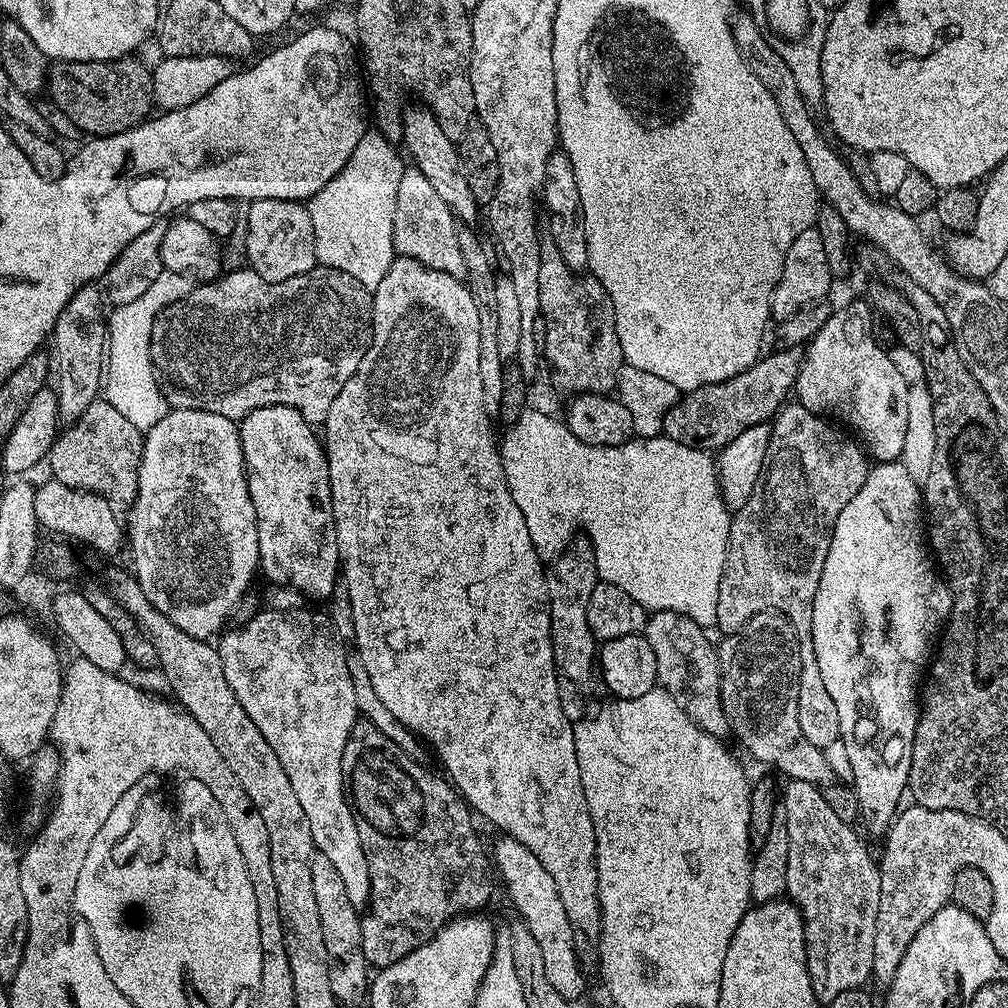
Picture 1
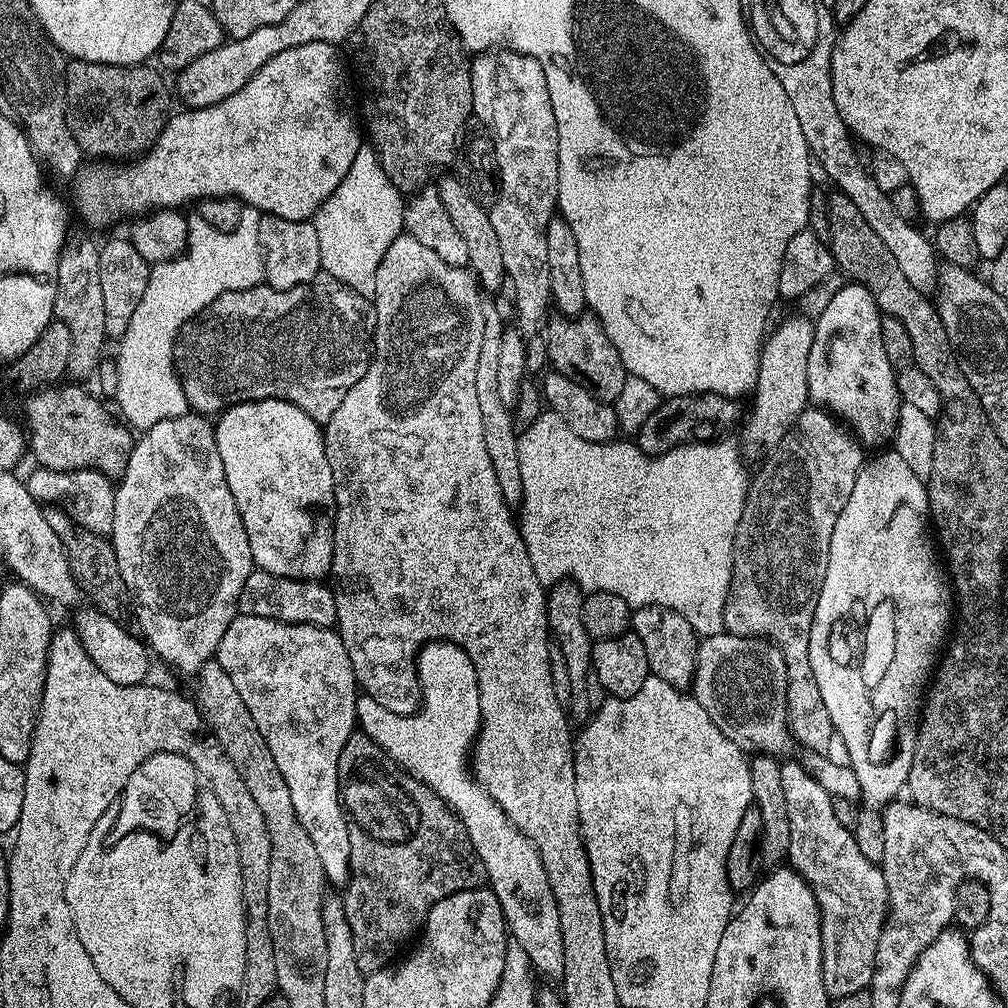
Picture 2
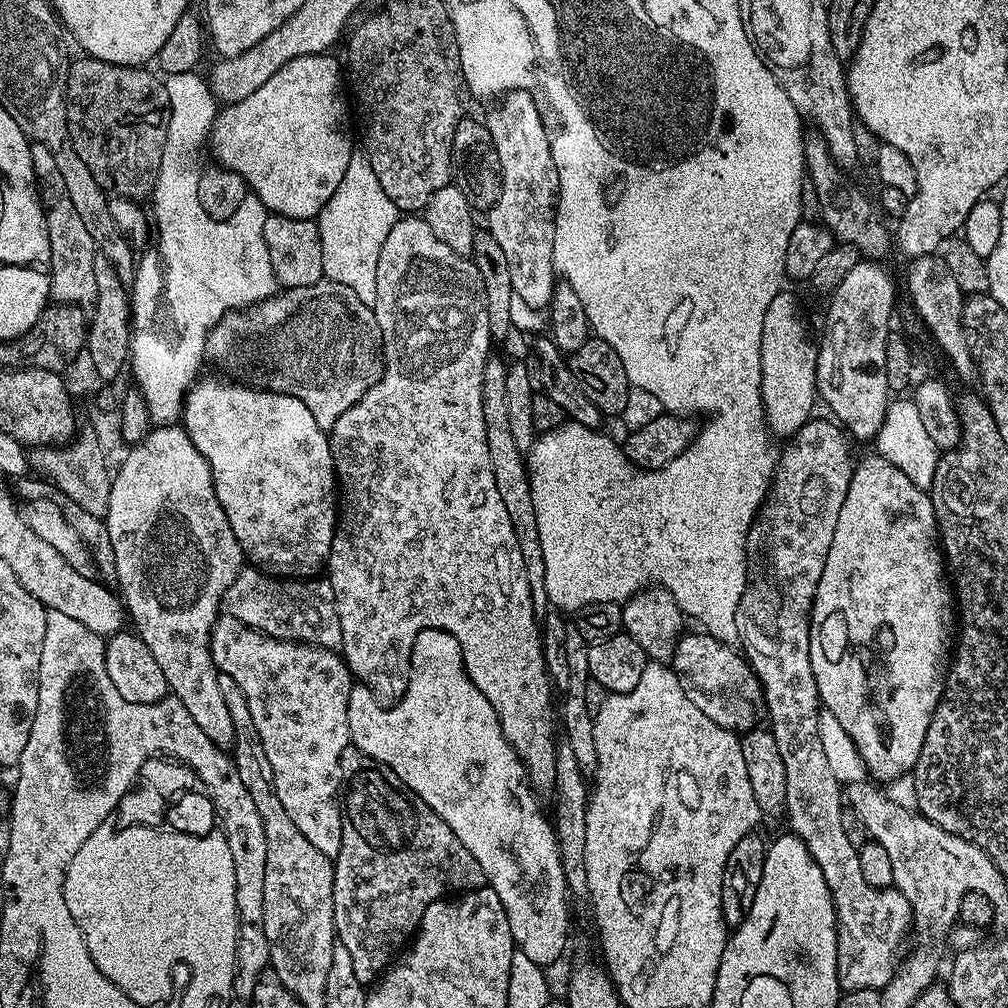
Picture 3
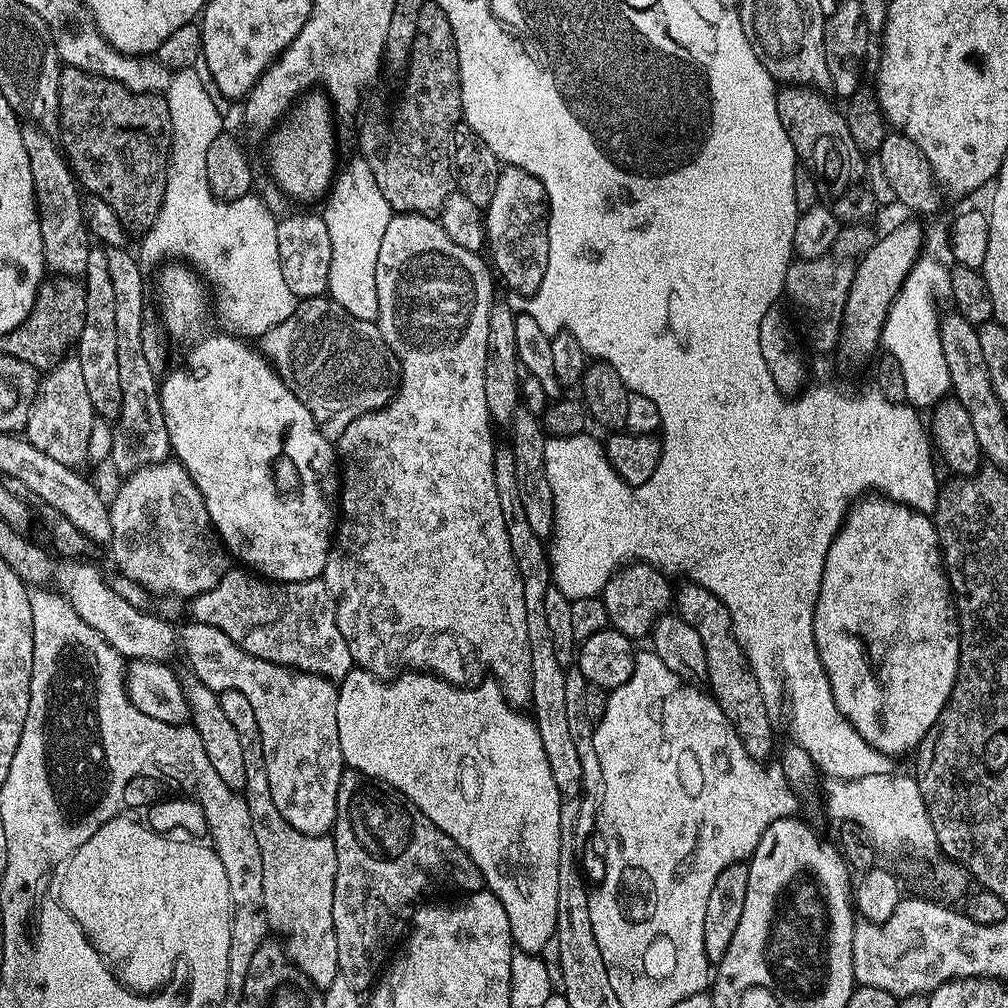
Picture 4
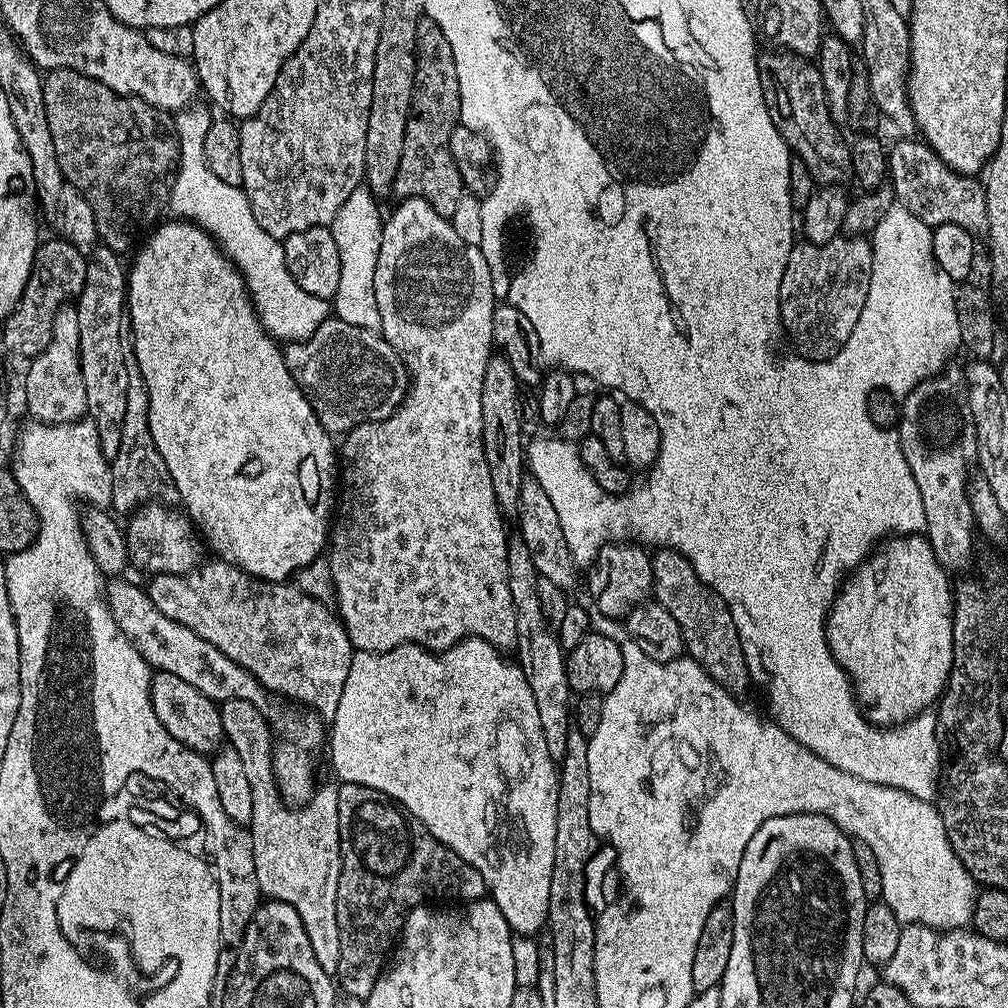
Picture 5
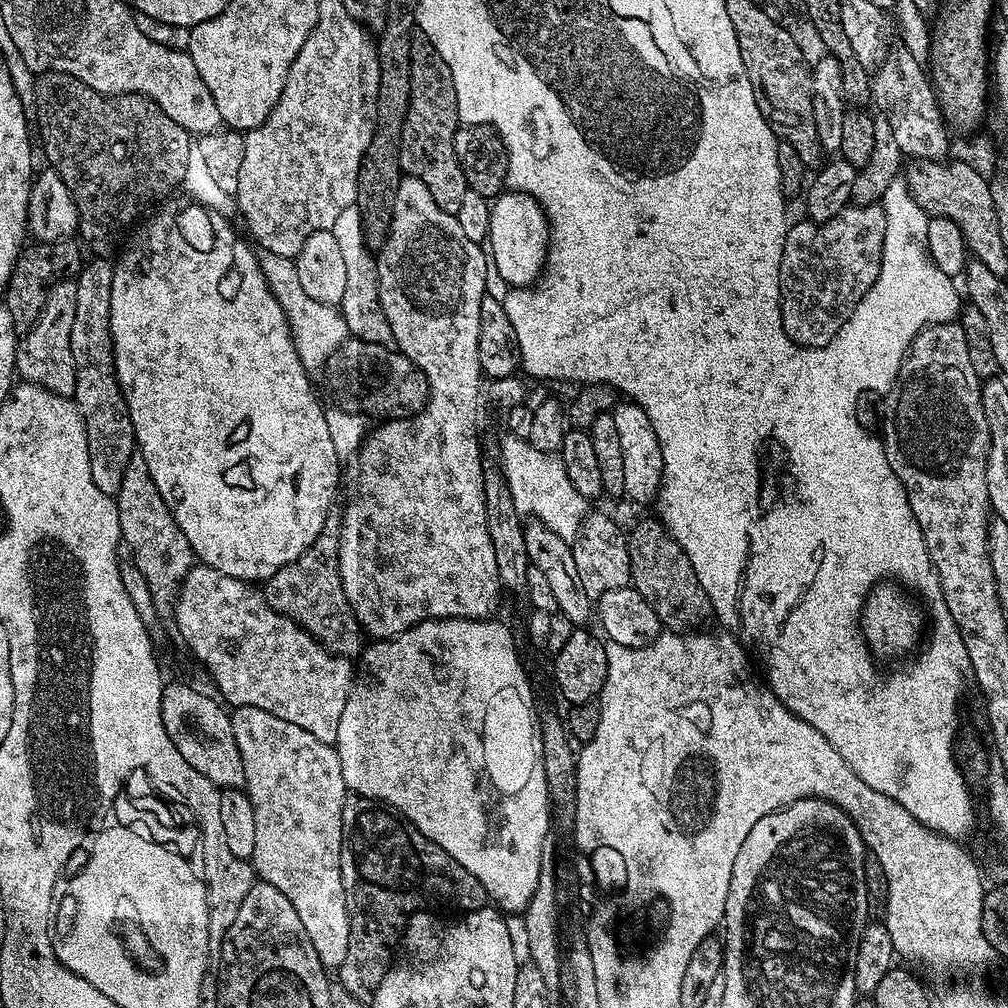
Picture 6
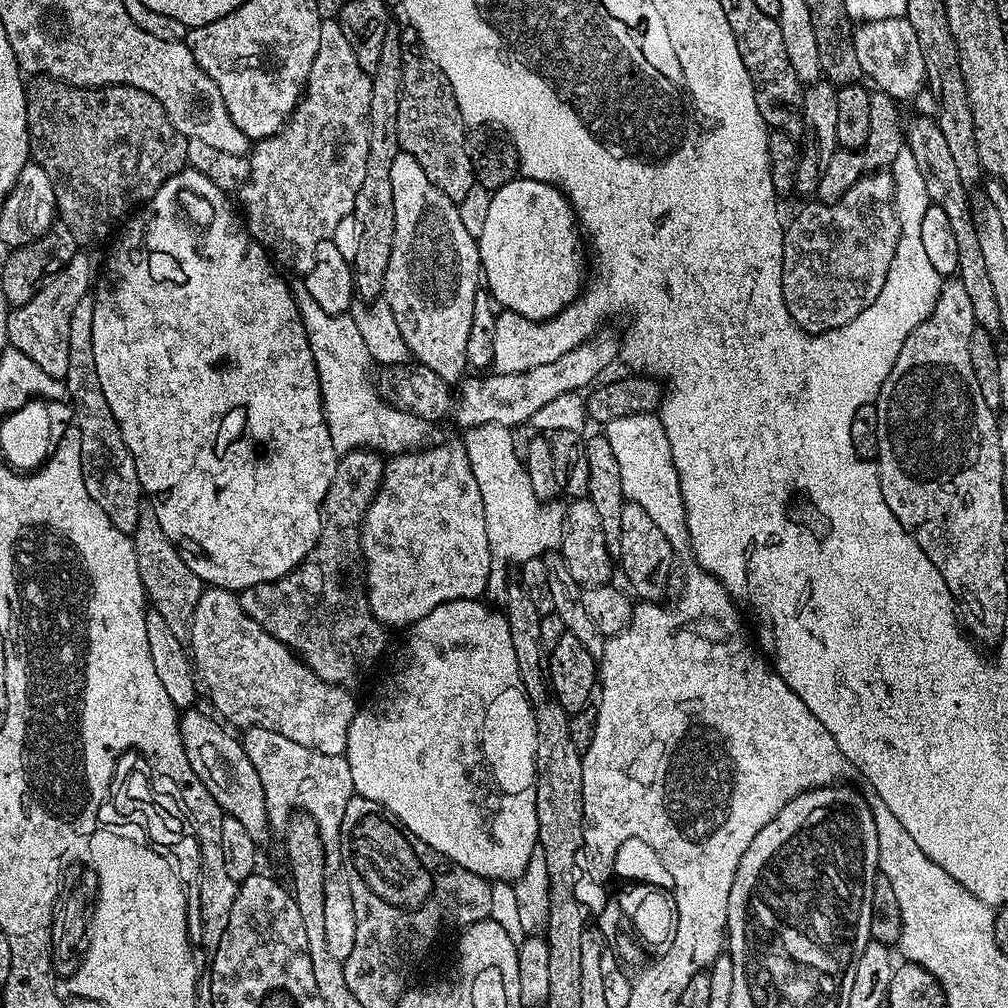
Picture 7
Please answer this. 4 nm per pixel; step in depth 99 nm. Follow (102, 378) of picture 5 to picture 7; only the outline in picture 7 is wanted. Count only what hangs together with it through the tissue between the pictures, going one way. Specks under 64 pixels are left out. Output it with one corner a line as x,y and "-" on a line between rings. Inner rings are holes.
86,295
74,306
74,318
70,318
70,366
66,383
72,395
72,408
76,411
76,425
80,428
80,465
86,482
86,494
102,506
104,513
118,526
118,530
133,533
142,511
142,489
134,466
134,458
122,442
122,430
114,422
114,414
102,394
98,382
98,370
94,366
94,306
92,296

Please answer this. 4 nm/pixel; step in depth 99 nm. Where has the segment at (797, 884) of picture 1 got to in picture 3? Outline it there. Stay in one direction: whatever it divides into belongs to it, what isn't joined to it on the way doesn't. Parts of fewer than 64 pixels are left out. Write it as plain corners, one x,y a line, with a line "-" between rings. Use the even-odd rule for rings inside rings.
808,748
804,756
812,760
788,760
786,775
786,821
791,831
810,850
814,862
830,886
836,907
838,934
838,982
844,992
883,989
898,969
896,951
900,939
914,924
910,902
895,888
875,888
866,882
858,848
842,830
842,785
830,771
822,748

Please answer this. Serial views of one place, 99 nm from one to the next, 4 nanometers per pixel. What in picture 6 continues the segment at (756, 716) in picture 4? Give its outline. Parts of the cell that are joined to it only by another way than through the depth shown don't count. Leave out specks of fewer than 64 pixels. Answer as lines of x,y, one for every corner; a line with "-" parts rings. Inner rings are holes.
659,519
640,520
633,532
627,533
628,553
630,554
630,570
632,571
631,587
642,594
654,606
661,625
673,632
685,633
699,629
713,615
712,603
702,590
702,582
698,582
698,574
694,574
694,566
690,566
690,558
678,546
678,542

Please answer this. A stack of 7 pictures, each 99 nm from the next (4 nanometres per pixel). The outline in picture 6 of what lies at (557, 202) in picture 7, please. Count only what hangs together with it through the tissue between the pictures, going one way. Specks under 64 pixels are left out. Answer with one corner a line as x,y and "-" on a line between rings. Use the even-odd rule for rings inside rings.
505,190
490,204
490,230
486,241
490,264
512,288
526,288
536,283
548,258
550,233
548,219
540,203
530,194

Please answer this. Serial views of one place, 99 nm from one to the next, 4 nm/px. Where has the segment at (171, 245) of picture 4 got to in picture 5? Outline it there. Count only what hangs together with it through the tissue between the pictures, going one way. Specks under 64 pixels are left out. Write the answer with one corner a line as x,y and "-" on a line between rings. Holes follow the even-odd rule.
196,107
182,108
174,116
180,161
172,187
171,215
191,220
210,233
220,251
236,265
236,269
244,275
244,284
252,297
256,315
260,317
260,325
269,336
284,342
310,338
310,334
314,334
314,330
330,318
329,301
306,294
306,290
294,282
294,274
290,274
286,266
283,243
258,226
258,218
254,218
243,188
227,185
210,170
203,146
214,116
206,109

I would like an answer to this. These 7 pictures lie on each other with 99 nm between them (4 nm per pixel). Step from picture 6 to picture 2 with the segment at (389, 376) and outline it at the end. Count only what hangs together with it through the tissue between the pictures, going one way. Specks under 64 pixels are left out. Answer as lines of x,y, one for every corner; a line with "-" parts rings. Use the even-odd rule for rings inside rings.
327,274
290,290
261,286
223,292
209,308
203,308
181,328
176,341
174,363
188,407
200,414
216,414
247,400
289,400
310,414
310,418
326,422
372,363
375,322
373,301

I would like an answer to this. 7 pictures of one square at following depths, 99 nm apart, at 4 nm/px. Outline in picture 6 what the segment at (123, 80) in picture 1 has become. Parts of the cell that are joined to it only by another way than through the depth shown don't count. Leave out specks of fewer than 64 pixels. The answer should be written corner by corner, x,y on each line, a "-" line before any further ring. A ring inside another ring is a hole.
42,72
36,76
34,102
34,124
35,127
36,124
40,127
39,147
40,144
44,147
44,156
48,159
47,167
57,172
73,196
74,205
77,207
78,236
84,239
83,247
88,247
93,257
111,257
117,251
125,233
149,209
167,201
173,195
171,192
183,185
186,166
190,162
190,154
194,151
193,137
150,98
133,92
121,96
107,96
78,82
78,78
61,72

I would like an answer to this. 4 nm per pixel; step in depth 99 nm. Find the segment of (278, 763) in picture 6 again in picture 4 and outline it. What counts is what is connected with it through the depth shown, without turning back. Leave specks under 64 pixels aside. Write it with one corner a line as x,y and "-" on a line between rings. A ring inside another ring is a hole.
226,690
219,693
219,697
226,718
230,718
242,742
246,761
246,786
242,795
248,803
254,838
258,838
258,850
262,854
262,894
269,929
282,941
284,953
295,968
302,970
302,974
306,974
317,988
329,988
339,977
338,942
333,921
335,839
331,835
302,834
294,830
282,814
278,814
278,806
274,806
274,798
270,798
262,738
258,734
258,722
254,719
250,698
246,698
246,694
238,694
238,690

